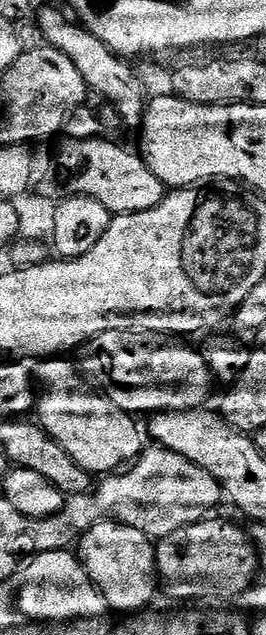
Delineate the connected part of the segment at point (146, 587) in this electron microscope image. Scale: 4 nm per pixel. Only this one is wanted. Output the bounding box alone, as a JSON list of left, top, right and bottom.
[77,521,157,613]

